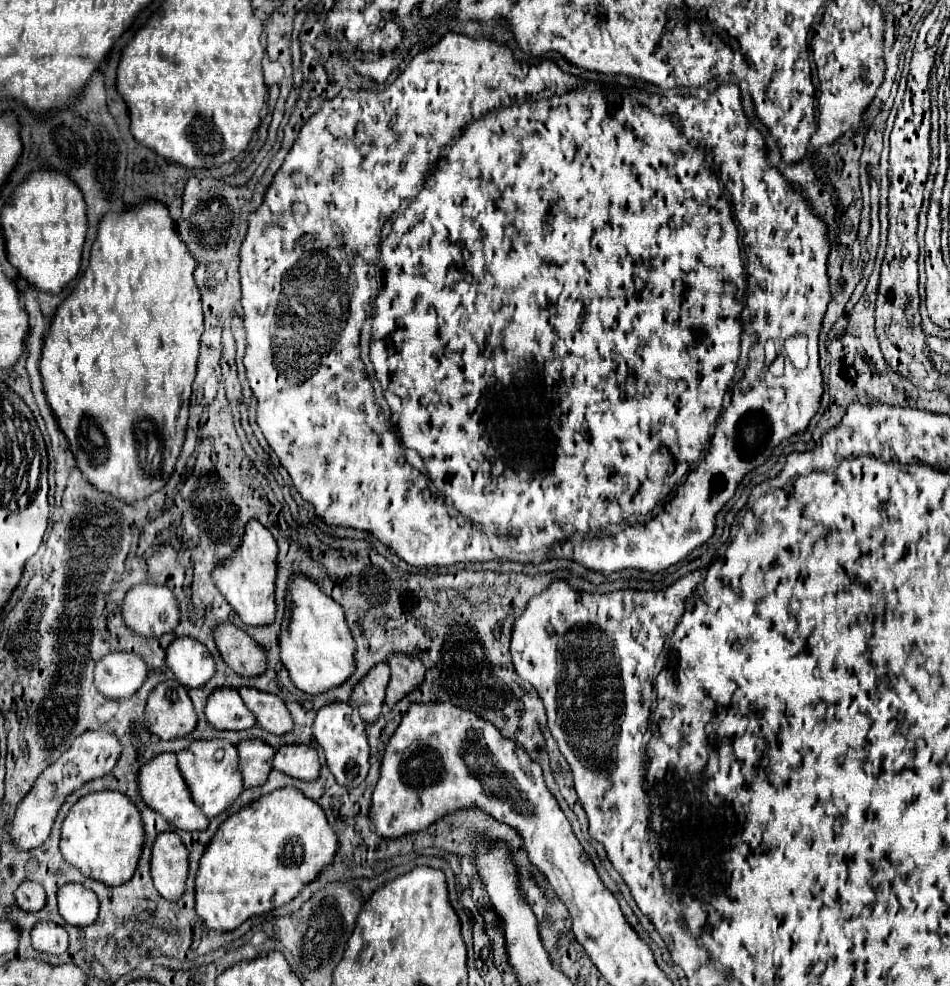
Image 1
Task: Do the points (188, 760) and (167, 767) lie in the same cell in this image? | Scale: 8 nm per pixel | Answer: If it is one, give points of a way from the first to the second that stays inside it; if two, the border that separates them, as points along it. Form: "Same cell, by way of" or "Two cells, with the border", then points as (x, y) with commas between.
Two cells, with the border (176, 752), (179, 769), (183, 774), (183, 779), (187, 782), (195, 805), (198, 805), (210, 819)

